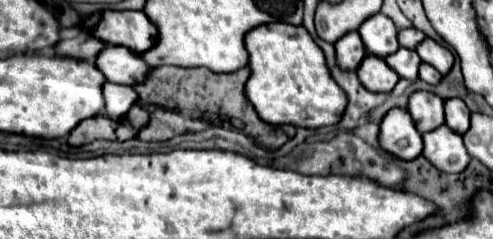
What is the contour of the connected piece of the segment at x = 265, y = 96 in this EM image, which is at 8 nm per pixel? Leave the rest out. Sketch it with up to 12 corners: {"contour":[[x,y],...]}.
{"contour":[[303,26],[245,34],[267,124],[337,124],[345,92]]}

